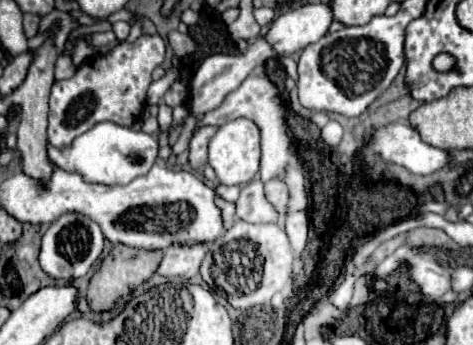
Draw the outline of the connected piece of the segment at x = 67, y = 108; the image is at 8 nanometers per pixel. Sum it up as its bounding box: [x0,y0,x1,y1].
[49,35,165,147]

